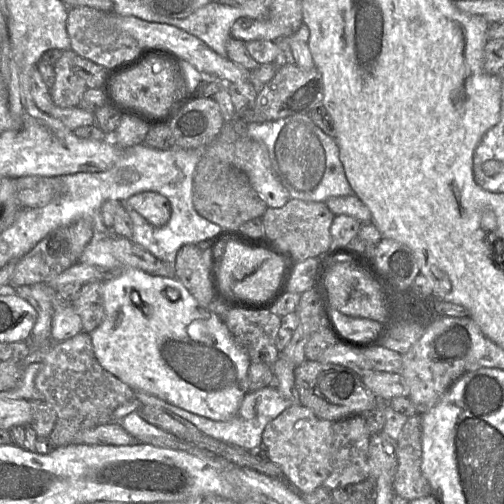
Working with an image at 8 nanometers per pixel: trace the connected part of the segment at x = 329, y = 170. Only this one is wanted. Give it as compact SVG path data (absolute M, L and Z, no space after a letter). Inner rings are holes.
M295 114L270 122L247 123L245 127L248 137L267 147L274 175L291 198L325 203L331 197L355 195L346 178L335 139L325 134L308 114Z

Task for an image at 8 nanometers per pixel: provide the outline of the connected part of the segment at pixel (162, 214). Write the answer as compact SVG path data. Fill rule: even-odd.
M144 191L121 202L125 208L132 208L143 216L151 225L162 227L171 217L171 204L168 198L158 192Z

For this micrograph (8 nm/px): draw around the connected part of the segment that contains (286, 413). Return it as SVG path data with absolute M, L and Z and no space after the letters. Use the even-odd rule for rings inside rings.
M291 405L270 421L262 434L263 454L278 465L288 482L300 494L322 486L332 469L331 433L333 422L318 418L303 405Z

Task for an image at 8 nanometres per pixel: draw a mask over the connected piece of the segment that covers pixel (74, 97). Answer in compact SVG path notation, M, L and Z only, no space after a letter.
M71 48L63 50L62 56L53 66L55 82L50 95L54 104L62 108L78 107L88 88L85 81L72 69L74 53Z

